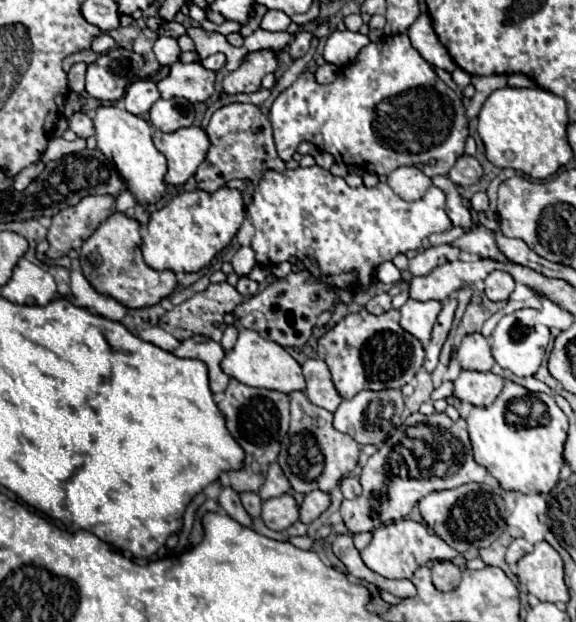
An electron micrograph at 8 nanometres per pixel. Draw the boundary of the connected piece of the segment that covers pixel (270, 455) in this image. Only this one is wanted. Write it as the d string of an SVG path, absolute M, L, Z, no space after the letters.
M230 378L230 384L224 394L226 394L226 398L218 406L220 406L222 414L226 416L226 426L228 426L230 434L246 452L244 468L228 472L230 486L238 494L258 492L266 480L266 472L268 472L270 462L274 462L278 458L282 436L288 432L288 422L290 422L288 400L290 398L284 392L260 390L260 388L240 384L236 378Z

